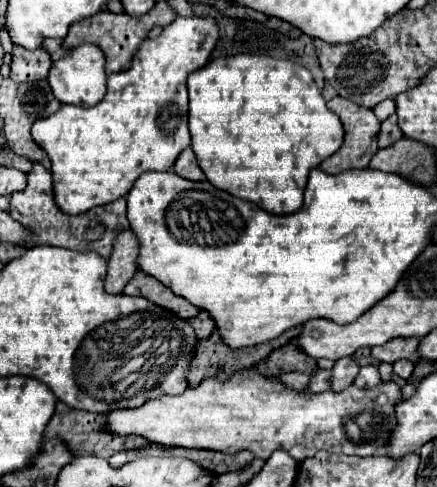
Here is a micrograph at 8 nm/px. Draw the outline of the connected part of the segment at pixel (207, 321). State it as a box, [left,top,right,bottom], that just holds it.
[190,311,216,339]

